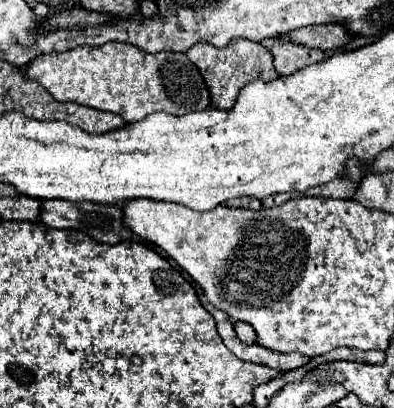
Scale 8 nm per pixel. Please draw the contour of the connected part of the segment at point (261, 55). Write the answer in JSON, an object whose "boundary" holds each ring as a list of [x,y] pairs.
{"boundary":[[[242,38],[230,40],[230,44],[226,48],[216,48],[210,44],[194,44],[186,52],[186,56],[198,66],[198,70],[202,70],[202,76],[204,76],[210,96],[212,96],[212,106],[220,108],[220,110],[234,108],[240,88],[246,86],[248,82],[252,82],[256,78],[266,80],[266,82],[278,78],[278,74],[272,66],[270,50],[264,44],[256,44],[250,40],[242,40]]]}

